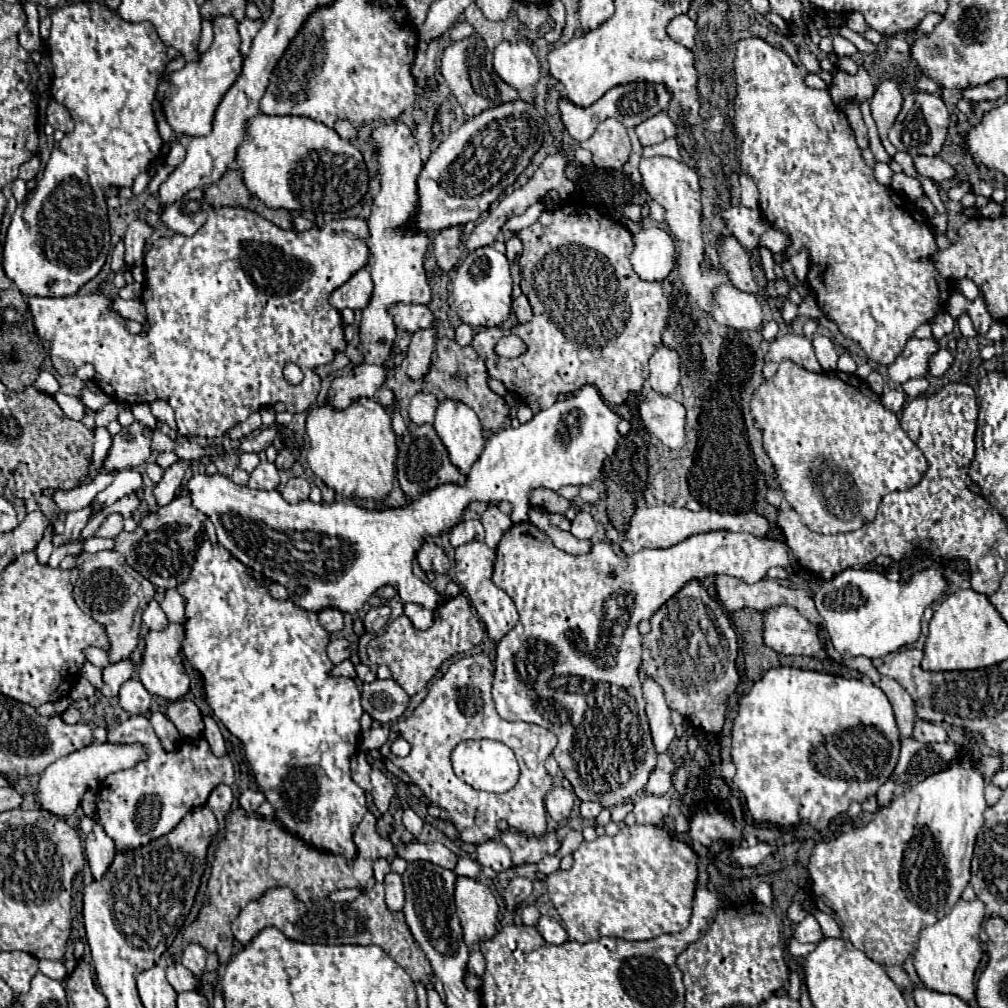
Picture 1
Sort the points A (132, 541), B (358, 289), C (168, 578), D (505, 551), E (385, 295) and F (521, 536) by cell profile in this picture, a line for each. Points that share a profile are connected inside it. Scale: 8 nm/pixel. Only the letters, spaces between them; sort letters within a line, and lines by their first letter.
A C
B
D F
E

